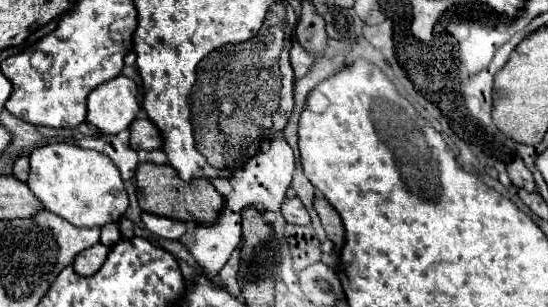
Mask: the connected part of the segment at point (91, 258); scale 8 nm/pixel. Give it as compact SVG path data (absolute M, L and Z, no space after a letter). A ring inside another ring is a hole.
M94 244L92 248L80 252L76 258L74 258L74 270L80 274L80 276L90 276L90 274L96 274L100 270L100 266L104 264L106 256L108 256L108 246L104 244Z

